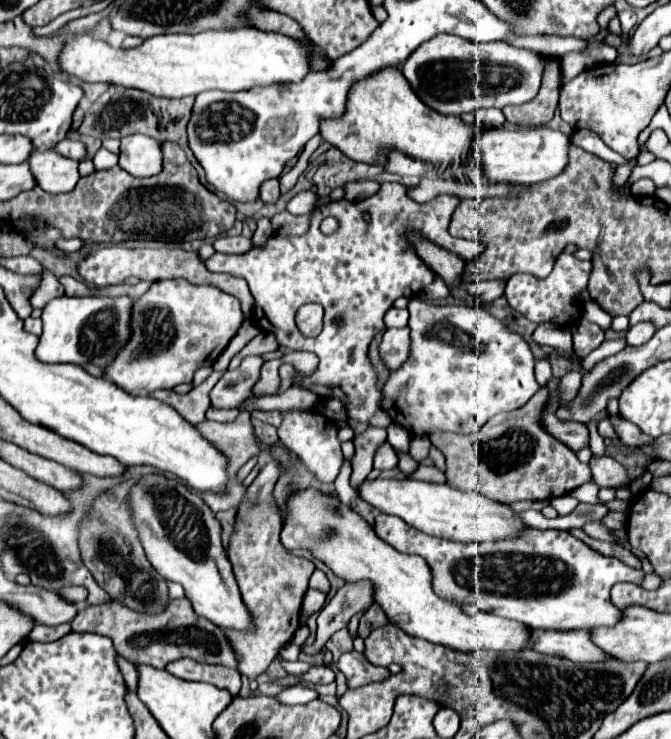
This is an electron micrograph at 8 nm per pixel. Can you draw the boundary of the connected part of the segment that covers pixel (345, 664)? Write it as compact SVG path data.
M355 650L343 654L335 662L335 666L347 676L349 688L357 688L357 686L363 686L363 684L369 684L369 682L383 682L383 678L391 676L391 672L387 668L369 664L365 660L365 656L355 652Z

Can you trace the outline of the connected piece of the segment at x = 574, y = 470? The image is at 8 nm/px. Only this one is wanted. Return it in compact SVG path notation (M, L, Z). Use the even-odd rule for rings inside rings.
M541 388L525 406L507 414L497 414L473 436L477 448L477 476L473 476L473 480L477 484L469 490L511 504L519 500L551 500L591 482L589 464L581 464L573 450L537 426L545 402L547 390Z

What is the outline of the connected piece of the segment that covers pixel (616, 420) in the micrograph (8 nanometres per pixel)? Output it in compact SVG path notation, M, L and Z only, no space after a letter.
M607 416L615 428L615 432L619 434L621 442L627 446L643 446L643 444L651 444L651 438L647 438L647 434L643 434L635 424L619 418L619 416Z

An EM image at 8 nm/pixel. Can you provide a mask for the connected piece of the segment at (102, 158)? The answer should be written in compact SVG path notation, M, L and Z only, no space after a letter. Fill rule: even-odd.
M99 148L93 156L93 164L95 164L95 170L105 170L105 168L111 168L117 164L117 154L109 152L107 148Z

